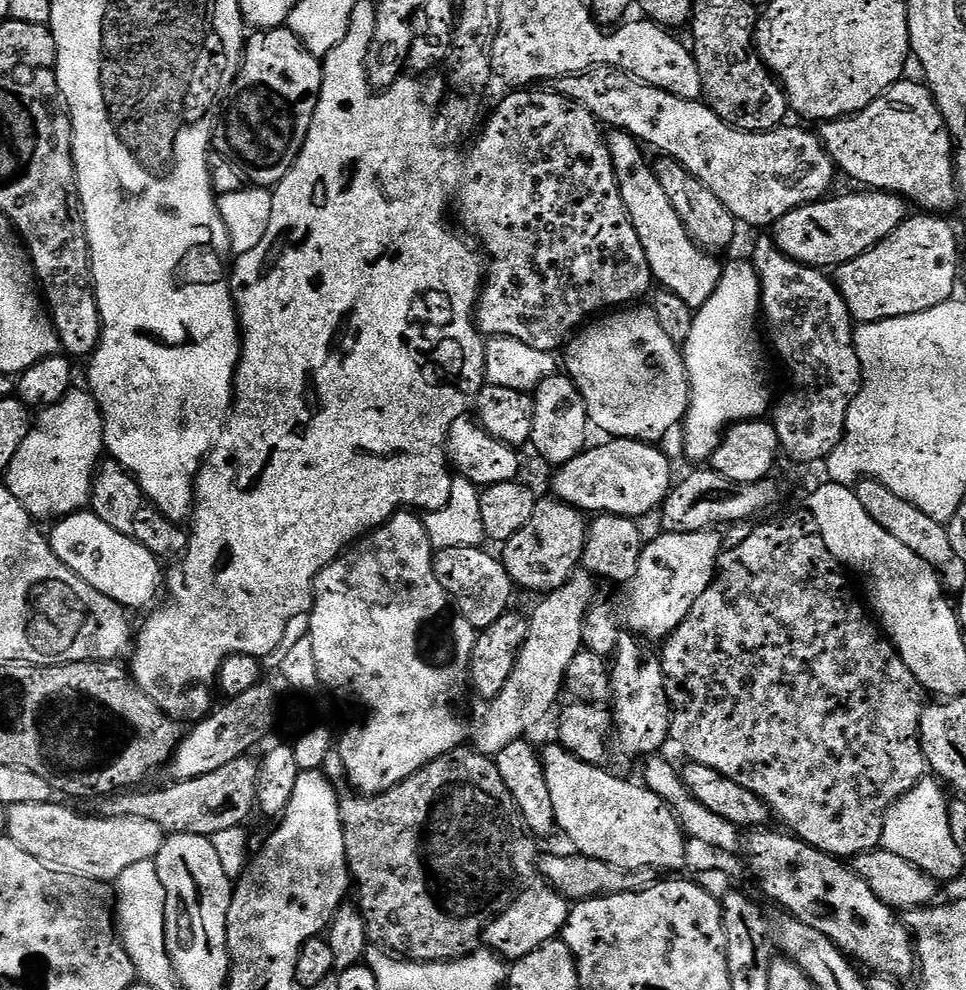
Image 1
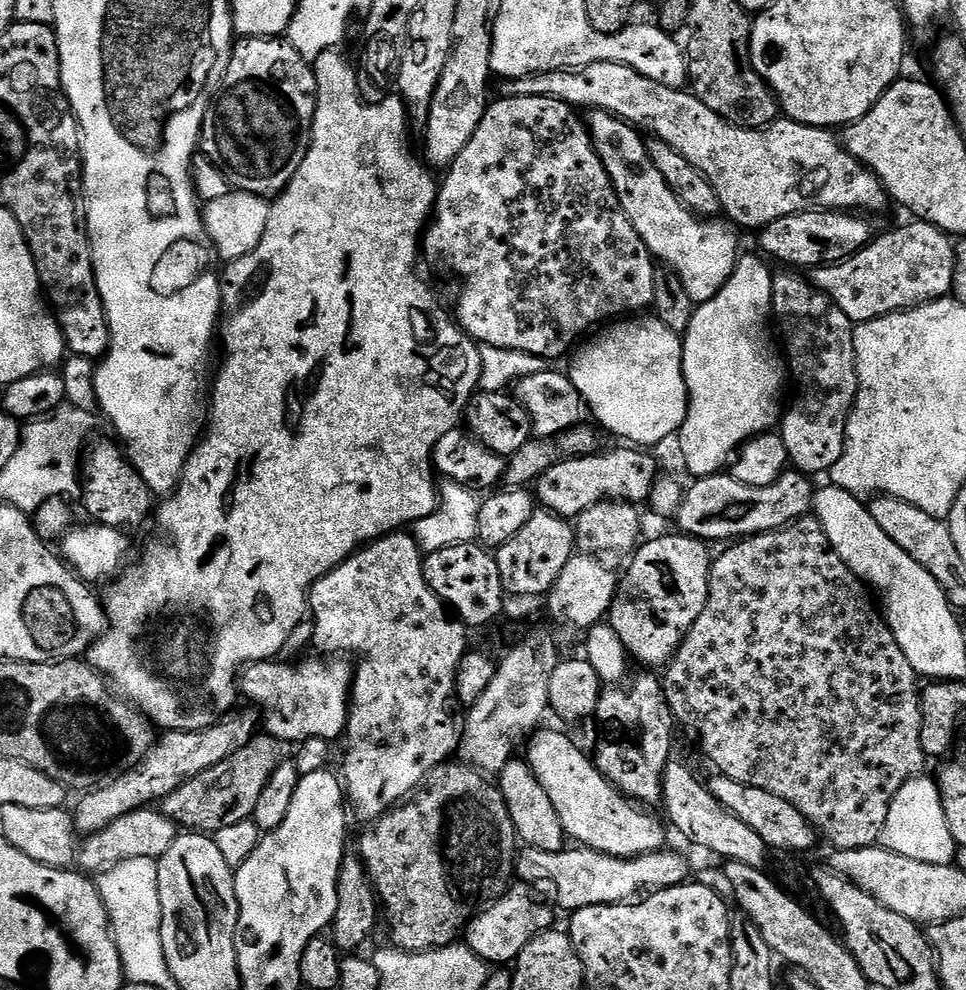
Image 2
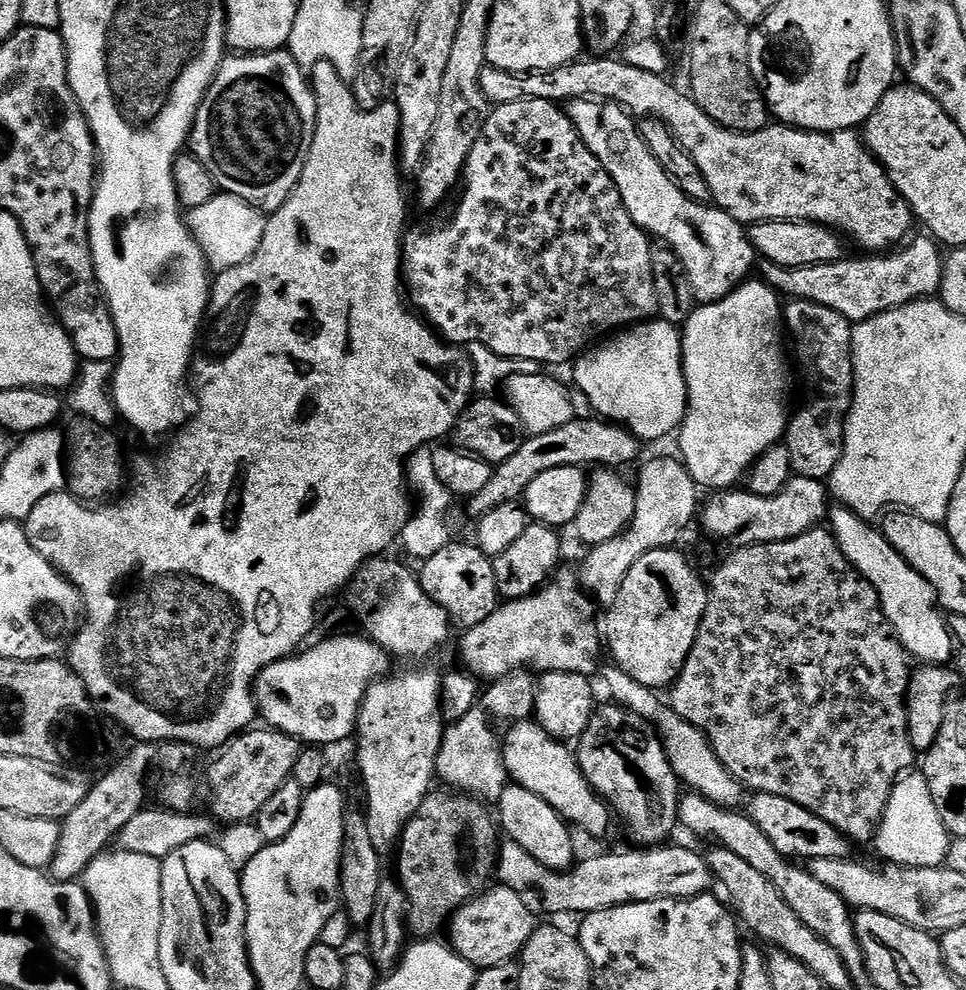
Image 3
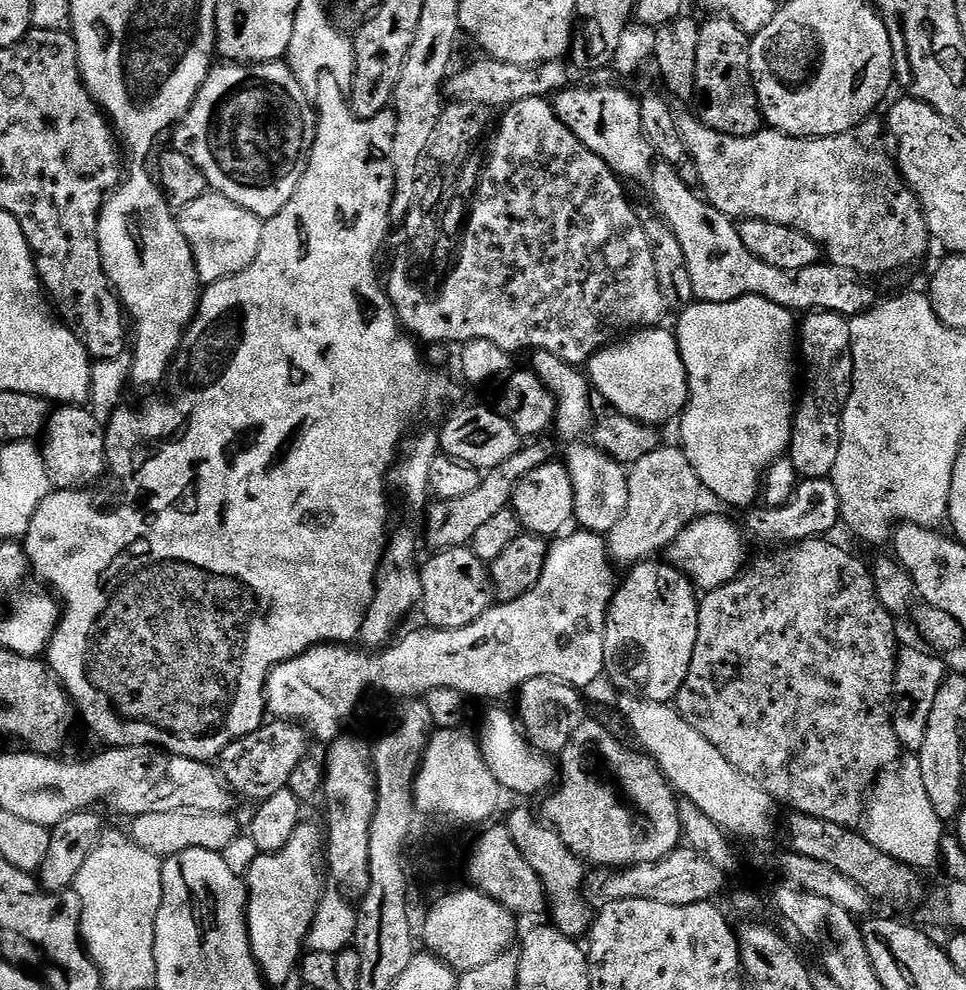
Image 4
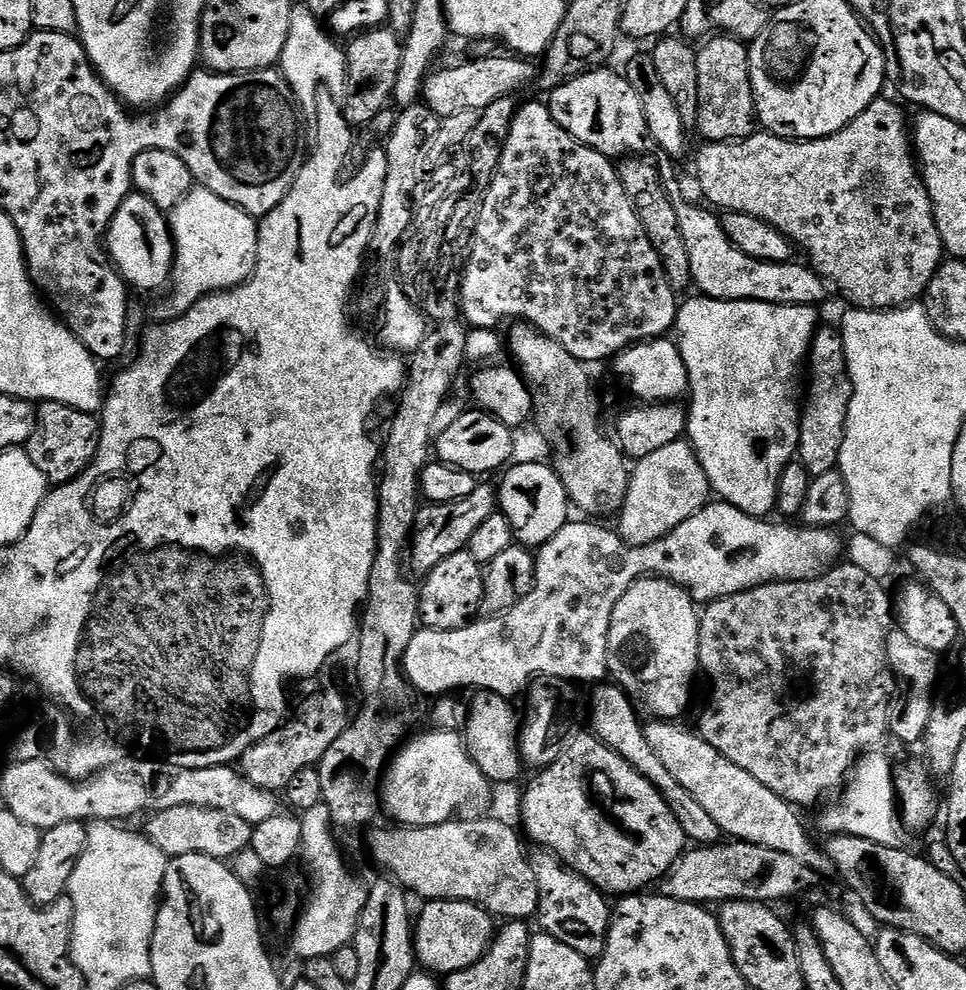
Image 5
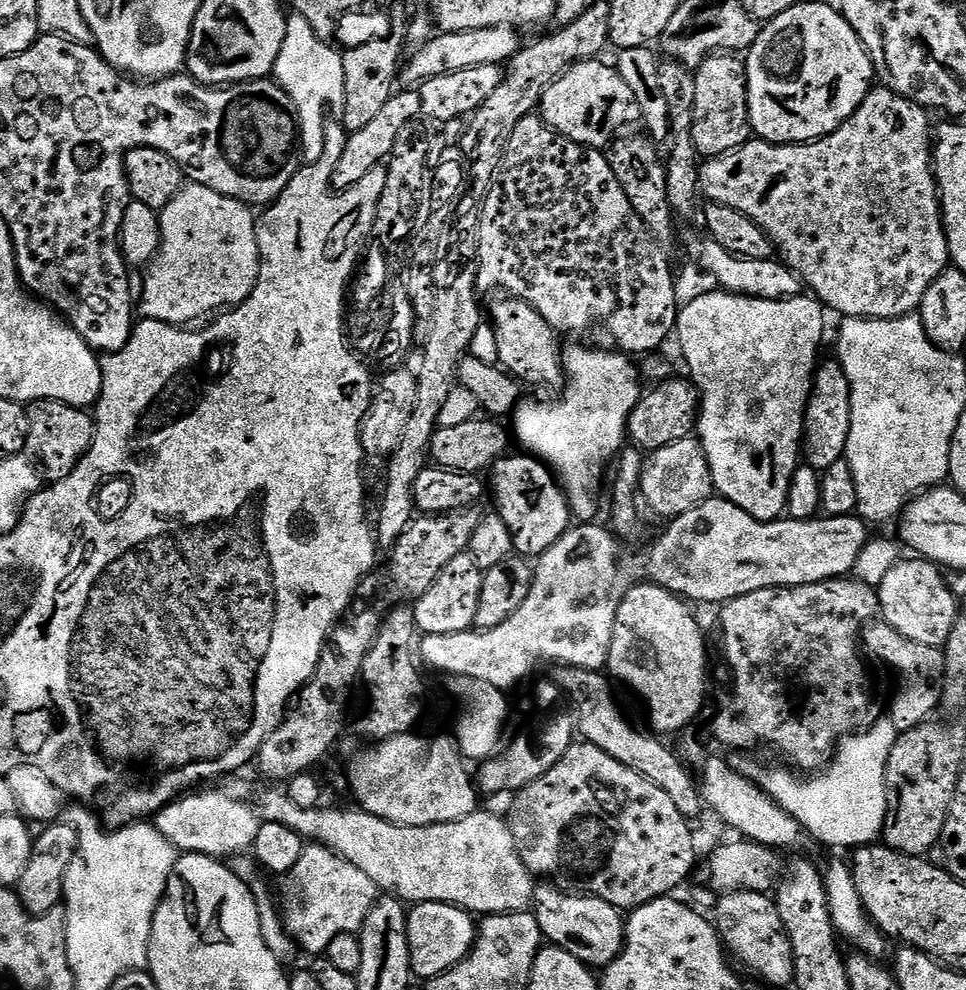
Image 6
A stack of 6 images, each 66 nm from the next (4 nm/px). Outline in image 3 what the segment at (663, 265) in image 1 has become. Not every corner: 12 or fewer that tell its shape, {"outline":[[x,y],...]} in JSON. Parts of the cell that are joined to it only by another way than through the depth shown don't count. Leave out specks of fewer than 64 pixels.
{"outline":[[613,100],[567,101],[630,218],[678,254],[701,305],[758,263],[745,225],[700,204]]}

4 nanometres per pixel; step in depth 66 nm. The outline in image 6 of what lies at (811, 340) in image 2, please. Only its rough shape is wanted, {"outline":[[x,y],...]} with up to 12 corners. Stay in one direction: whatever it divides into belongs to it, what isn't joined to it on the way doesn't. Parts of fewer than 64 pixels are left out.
{"outline":[[839,359],[819,365],[804,415],[803,463],[844,459],[852,391]]}

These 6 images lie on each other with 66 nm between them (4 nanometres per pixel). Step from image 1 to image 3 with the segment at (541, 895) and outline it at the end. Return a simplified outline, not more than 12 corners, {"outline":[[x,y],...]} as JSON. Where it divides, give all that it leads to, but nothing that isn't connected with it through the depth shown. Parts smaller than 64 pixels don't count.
{"outline":[[492,886],[447,925],[472,967],[511,964],[532,936],[519,892]]}

